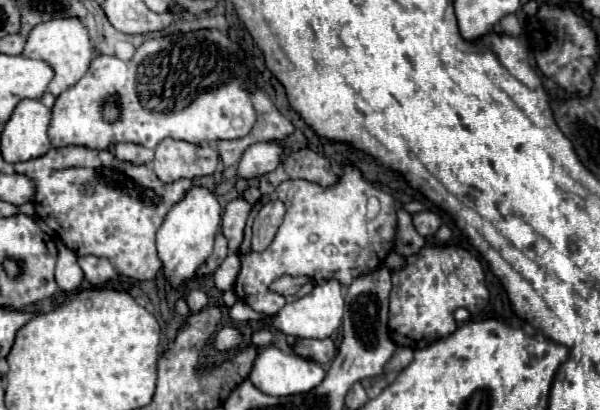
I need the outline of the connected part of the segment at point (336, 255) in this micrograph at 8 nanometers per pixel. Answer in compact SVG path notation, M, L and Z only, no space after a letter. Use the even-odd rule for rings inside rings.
M352 166L344 168L344 176L332 188L322 188L308 180L286 180L270 196L262 196L252 206L244 230L244 240L238 250L242 266L232 290L252 310L275 314L286 304L286 300L285 297L268 290L268 286L284 274L308 276L318 282L328 278L340 278L344 286L350 286L350 282L360 274L376 270L392 250L396 238L396 208L398 208L396 200L390 194L376 190ZM290 188L294 188L292 200L288 198ZM370 196L376 196L380 200L380 212L376 218L366 216L366 202ZM266 200L284 202L286 206L284 222L278 228L272 244L264 252L252 252L250 250L252 220L258 214L258 208L266 204Z

